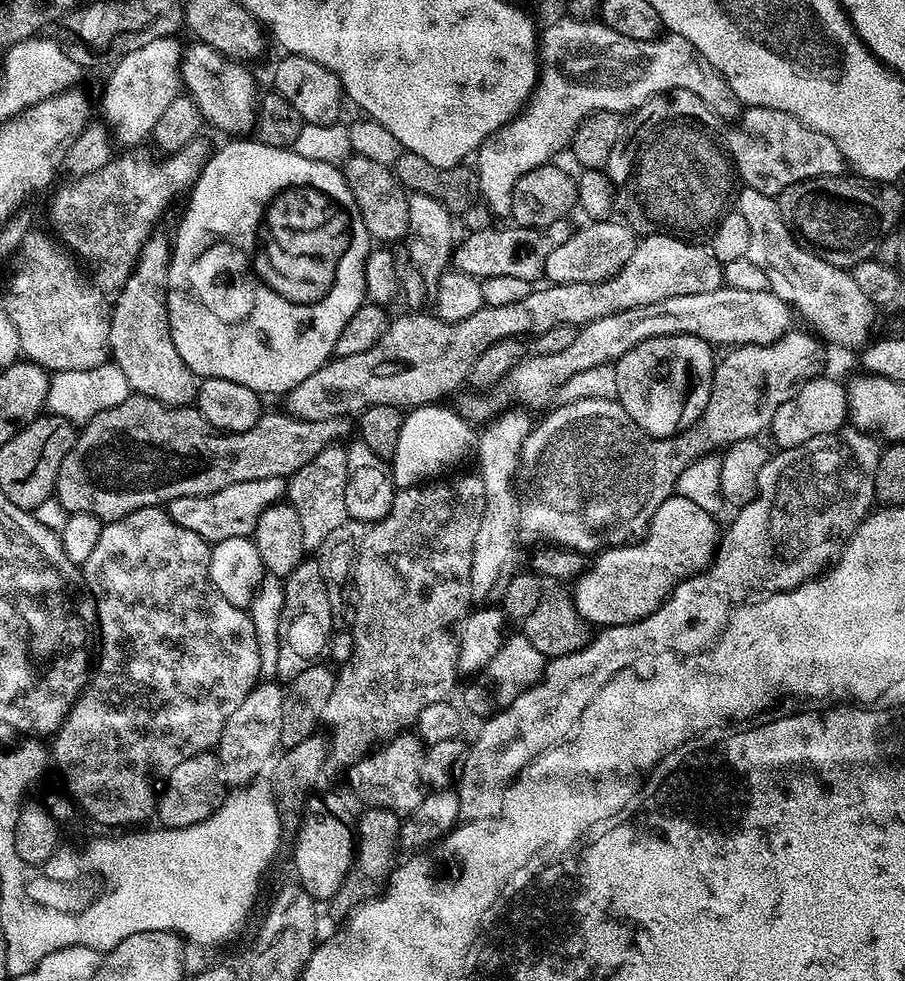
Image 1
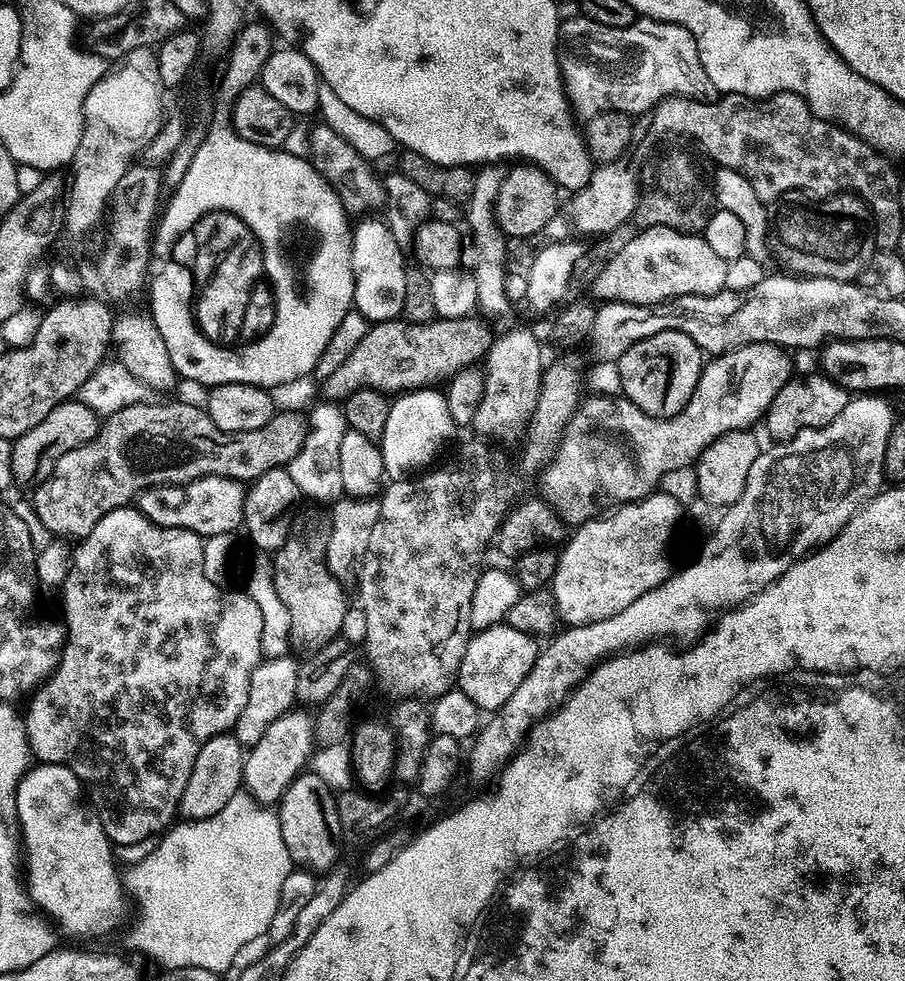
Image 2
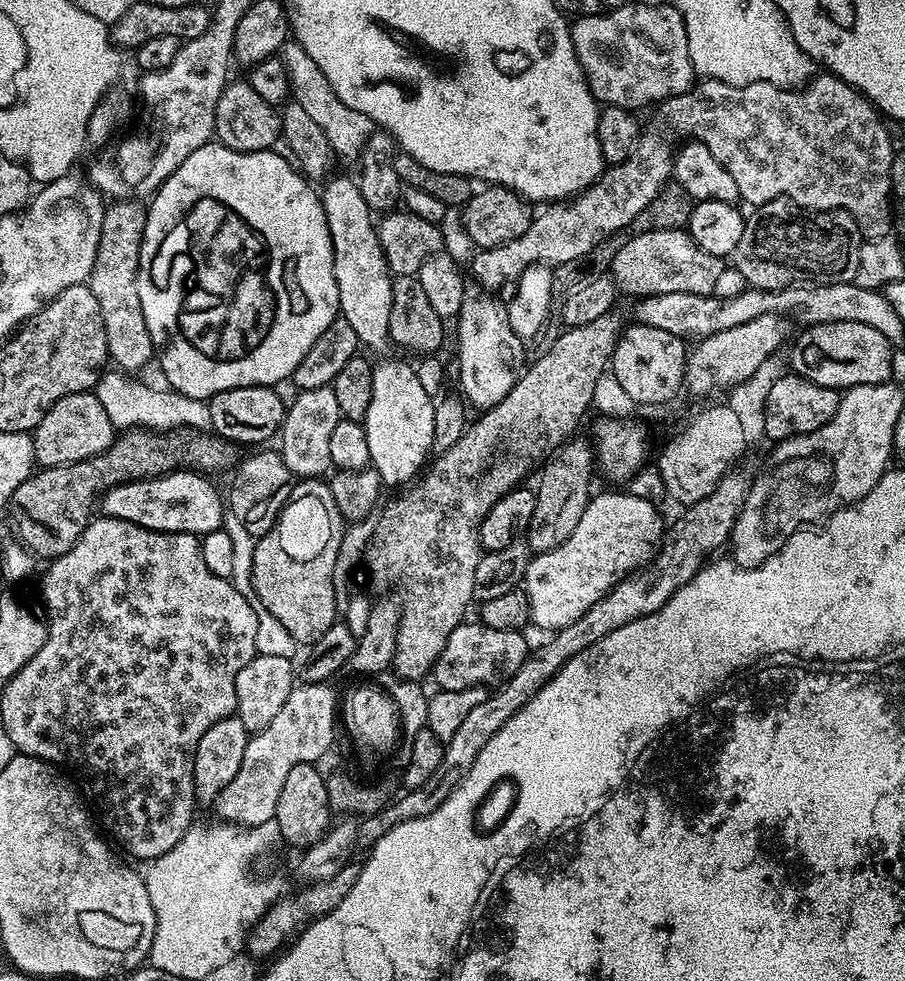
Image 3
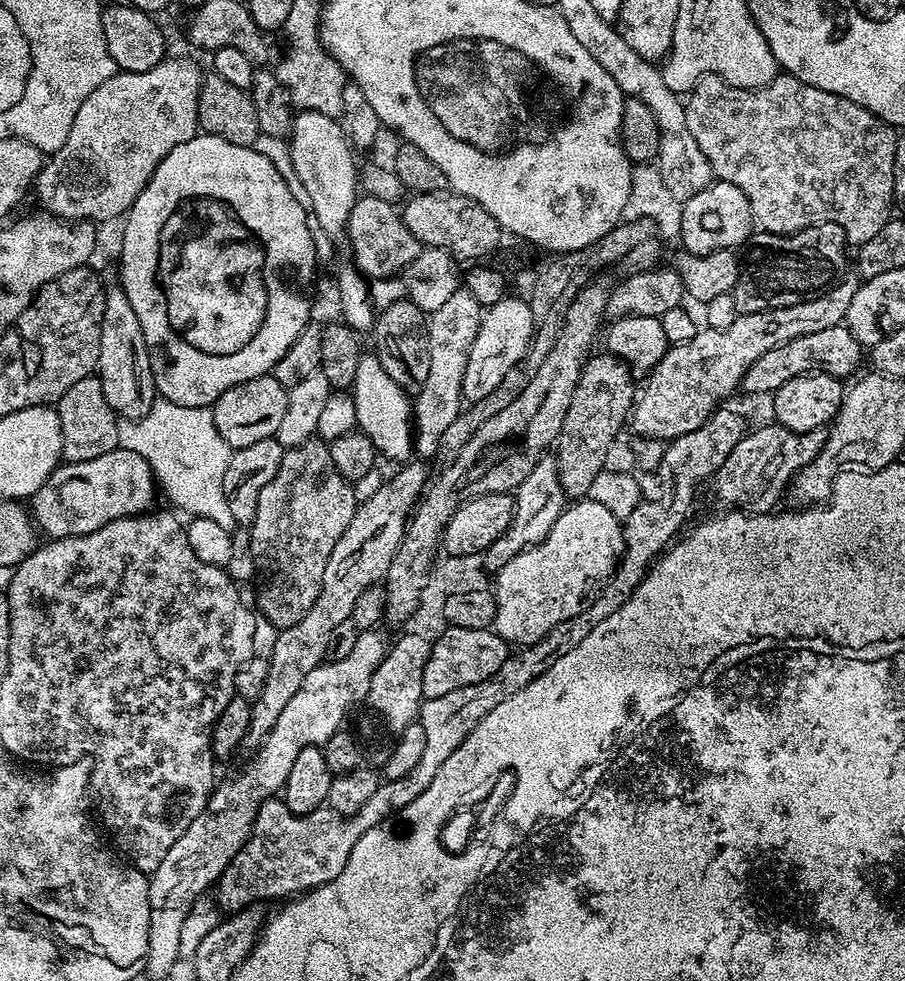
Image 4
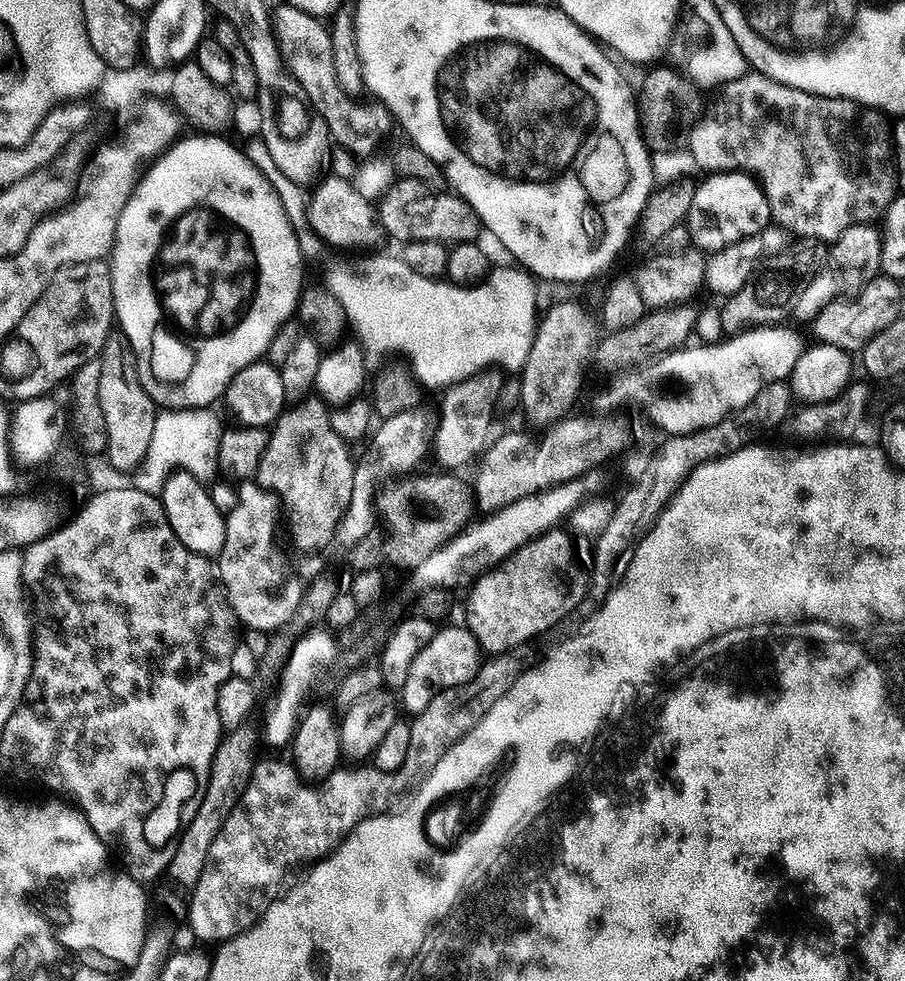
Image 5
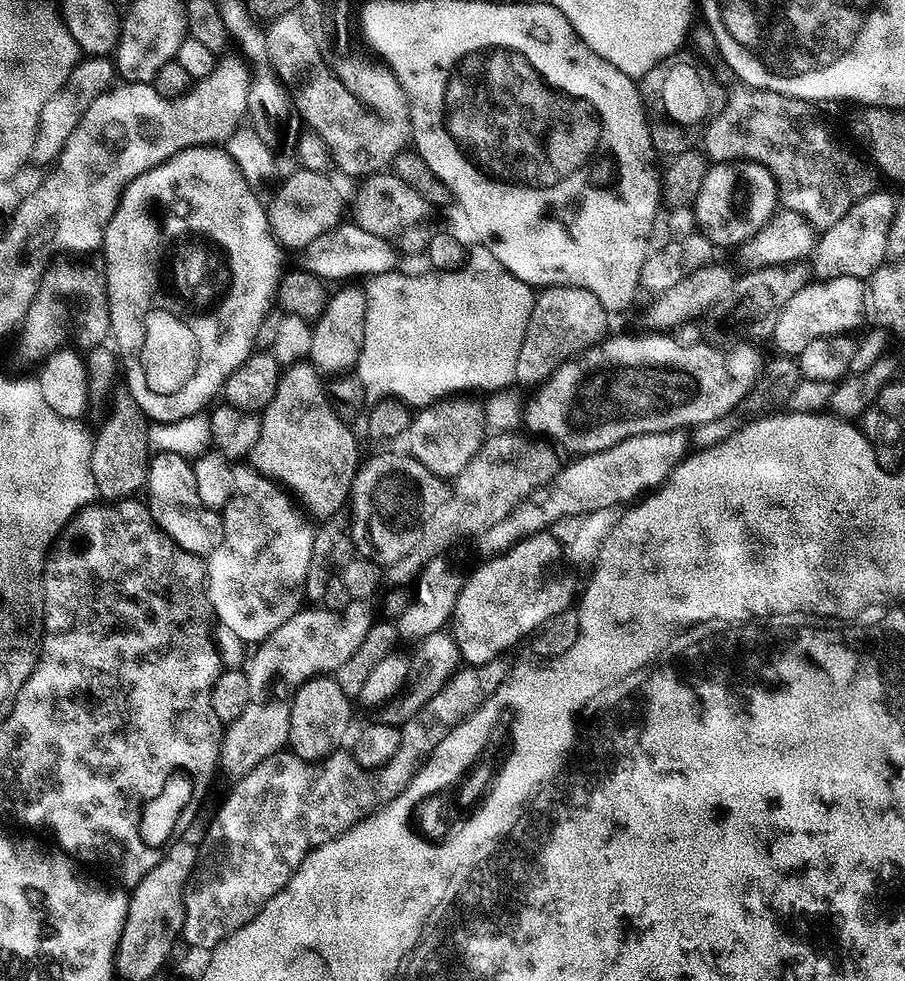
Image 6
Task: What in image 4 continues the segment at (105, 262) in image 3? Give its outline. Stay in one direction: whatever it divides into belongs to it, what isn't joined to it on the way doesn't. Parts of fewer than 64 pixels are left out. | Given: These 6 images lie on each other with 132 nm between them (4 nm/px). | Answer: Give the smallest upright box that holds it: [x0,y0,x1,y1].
[96,275,158,421]

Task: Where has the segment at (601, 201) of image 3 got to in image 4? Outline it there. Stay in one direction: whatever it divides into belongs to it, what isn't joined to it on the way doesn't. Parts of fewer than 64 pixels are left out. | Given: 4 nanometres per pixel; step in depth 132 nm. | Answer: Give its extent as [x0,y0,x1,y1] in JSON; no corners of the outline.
[413,286,482,460]

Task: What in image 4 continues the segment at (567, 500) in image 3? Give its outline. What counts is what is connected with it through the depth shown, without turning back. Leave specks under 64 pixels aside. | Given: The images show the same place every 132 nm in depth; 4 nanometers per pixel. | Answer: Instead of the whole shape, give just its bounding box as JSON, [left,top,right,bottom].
[554,353,638,500]

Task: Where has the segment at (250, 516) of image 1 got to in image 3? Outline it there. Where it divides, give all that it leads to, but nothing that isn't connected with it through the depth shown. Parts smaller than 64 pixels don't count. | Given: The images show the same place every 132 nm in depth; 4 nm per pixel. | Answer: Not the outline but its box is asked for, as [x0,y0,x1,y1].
[98,470,225,538]

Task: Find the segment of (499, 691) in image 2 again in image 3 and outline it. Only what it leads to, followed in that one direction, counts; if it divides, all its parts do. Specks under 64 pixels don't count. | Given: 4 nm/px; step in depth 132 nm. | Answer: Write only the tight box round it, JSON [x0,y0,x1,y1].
[431,622,530,692]

